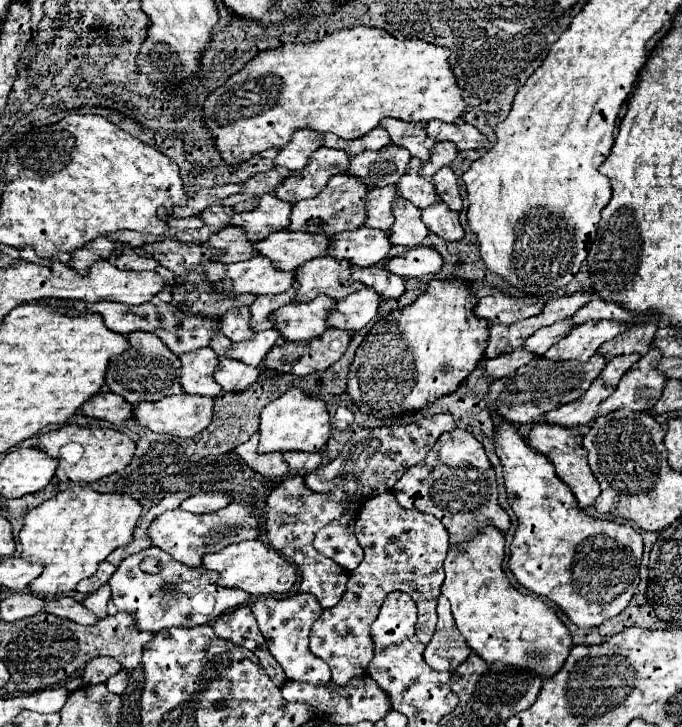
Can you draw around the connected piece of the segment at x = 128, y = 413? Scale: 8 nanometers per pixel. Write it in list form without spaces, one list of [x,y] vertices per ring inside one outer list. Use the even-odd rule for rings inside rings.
[[[99,392],[81,406],[81,412],[91,418],[99,418],[111,424],[123,424],[133,416],[133,406],[113,392]]]

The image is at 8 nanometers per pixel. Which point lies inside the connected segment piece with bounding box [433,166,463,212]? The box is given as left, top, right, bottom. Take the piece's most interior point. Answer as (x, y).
(445, 181)

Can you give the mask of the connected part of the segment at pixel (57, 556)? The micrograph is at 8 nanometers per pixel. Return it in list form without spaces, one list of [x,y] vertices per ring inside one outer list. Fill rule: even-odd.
[[[73,486],[71,490],[45,500],[25,516],[25,524],[19,532],[21,558],[43,564],[43,572],[27,586],[27,590],[43,598],[73,592],[83,578],[95,574],[99,562],[115,548],[127,546],[133,540],[133,528],[139,518],[141,506],[131,496],[99,494],[85,486]]]

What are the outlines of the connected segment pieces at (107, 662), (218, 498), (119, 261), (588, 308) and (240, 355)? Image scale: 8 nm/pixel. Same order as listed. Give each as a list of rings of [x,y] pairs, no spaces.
[[[99,656],[85,666],[81,678],[85,684],[99,684],[99,682],[105,682],[107,678],[111,678],[113,674],[117,674],[119,670],[121,670],[121,664],[115,658]]]
[[[201,492],[197,496],[191,496],[187,500],[181,502],[181,510],[185,512],[193,512],[193,514],[206,514],[215,512],[223,506],[231,503],[231,496],[224,492]]]
[[[127,250],[125,254],[117,256],[113,260],[113,264],[119,268],[119,270],[157,270],[159,262],[153,258],[153,256],[145,256],[145,254],[139,254],[135,250]]]
[[[593,298],[589,304],[585,304],[583,308],[579,308],[573,314],[573,320],[577,324],[589,322],[589,320],[615,320],[615,322],[631,322],[633,314],[631,312],[623,312],[623,308],[619,308],[619,304],[607,304],[601,302],[597,298]]]
[[[269,328],[263,332],[257,332],[255,338],[247,340],[247,342],[239,342],[231,348],[229,358],[237,358],[245,364],[253,364],[259,366],[259,362],[265,358],[265,354],[269,352],[269,348],[275,344],[275,340],[279,338],[279,330],[277,328]]]

